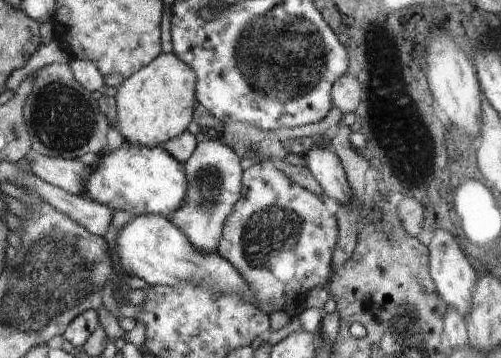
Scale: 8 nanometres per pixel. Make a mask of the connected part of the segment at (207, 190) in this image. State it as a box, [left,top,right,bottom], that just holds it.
[167,137,244,253]

